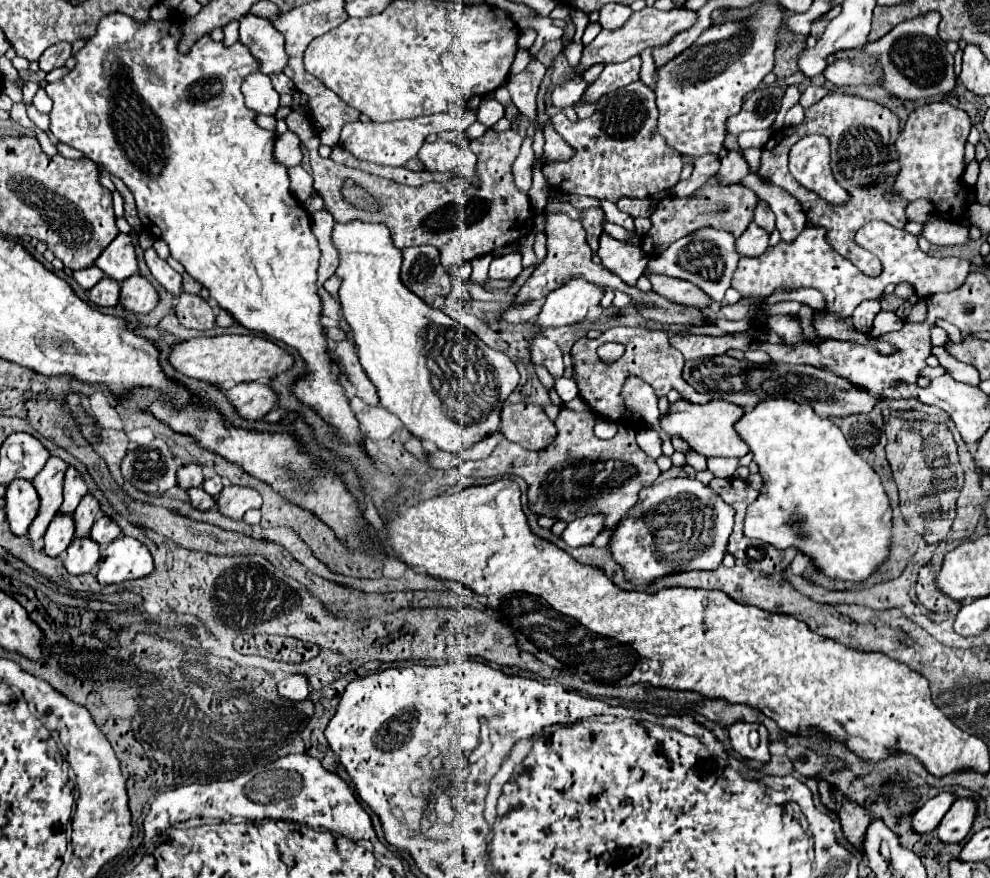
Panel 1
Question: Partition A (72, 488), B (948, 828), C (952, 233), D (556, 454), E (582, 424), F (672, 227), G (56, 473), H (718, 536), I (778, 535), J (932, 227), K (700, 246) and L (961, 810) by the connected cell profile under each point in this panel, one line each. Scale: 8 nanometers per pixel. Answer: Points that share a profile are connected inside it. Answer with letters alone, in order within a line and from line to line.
A
B L
C J
D E
F
G
H
I
K

